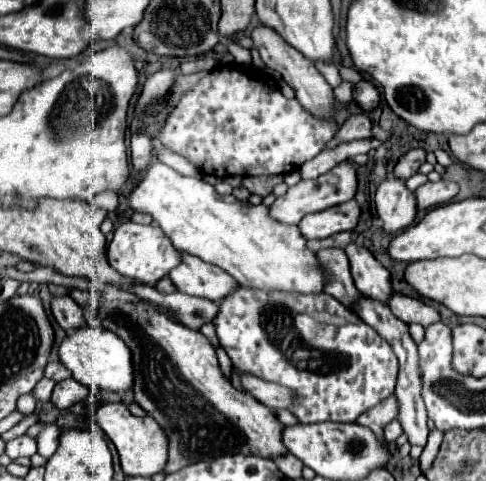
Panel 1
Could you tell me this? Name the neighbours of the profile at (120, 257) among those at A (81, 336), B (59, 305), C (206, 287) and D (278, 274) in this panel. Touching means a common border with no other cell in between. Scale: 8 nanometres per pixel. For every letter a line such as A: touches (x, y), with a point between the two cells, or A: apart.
A: apart
B: apart
C: touches (176, 265)
D: touches (169, 239)

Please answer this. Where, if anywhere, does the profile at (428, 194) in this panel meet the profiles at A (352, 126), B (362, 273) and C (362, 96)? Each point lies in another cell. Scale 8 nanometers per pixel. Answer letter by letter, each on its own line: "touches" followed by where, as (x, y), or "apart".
A: apart
B: apart
C: apart

